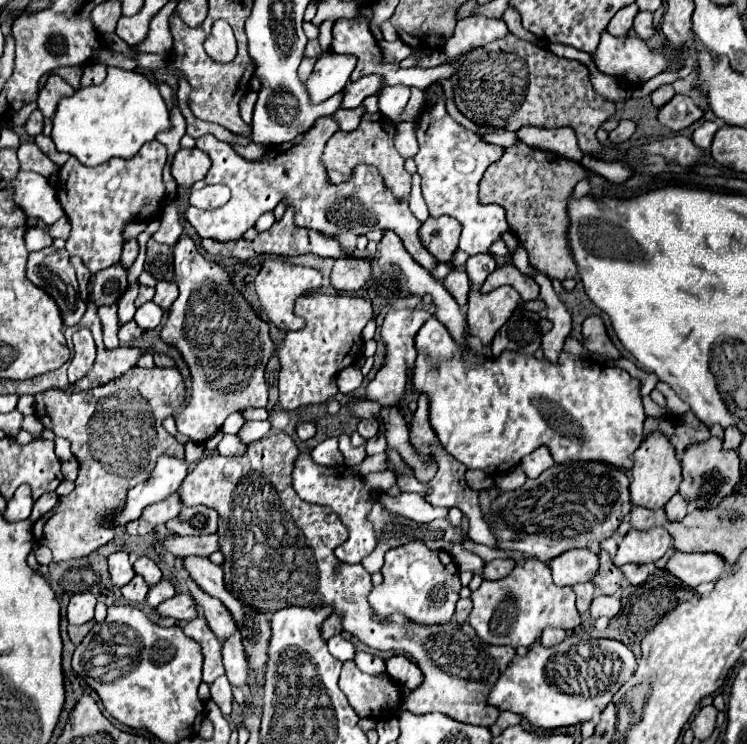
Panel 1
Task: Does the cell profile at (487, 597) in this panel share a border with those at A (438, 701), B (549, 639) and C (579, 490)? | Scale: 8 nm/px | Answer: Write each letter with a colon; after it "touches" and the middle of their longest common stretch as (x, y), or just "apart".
A: touches (488, 642)
B: touches (551, 626)
C: touches (538, 558)

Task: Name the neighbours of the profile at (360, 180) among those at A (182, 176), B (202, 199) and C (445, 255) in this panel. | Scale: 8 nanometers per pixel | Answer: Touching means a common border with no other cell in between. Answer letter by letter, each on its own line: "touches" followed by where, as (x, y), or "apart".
A: touches (209, 160)
B: touches (218, 206)
C: touches (423, 244)

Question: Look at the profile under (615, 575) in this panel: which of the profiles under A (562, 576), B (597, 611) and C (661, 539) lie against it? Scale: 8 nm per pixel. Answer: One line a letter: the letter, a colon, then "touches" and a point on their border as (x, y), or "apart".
A: touches (597, 569)
B: touches (607, 595)
C: touches (614, 564)

